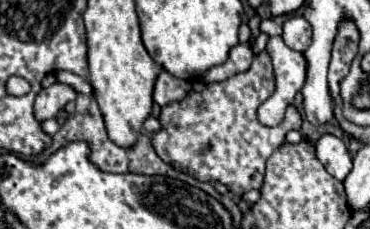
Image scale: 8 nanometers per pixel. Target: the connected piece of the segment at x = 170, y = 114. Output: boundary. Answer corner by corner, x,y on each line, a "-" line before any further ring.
262,51
258,57
254,57
254,63
246,73
238,73
222,83
206,85
202,93
192,91
186,99
162,107
162,113
160,113
162,131
158,131
154,135
152,145
154,145
156,153
160,155
160,159
164,163
172,165
176,171
182,171
198,181
212,181
212,179
220,181
228,187
228,191
232,191
234,195
240,197
242,193
246,193
250,189
258,189
262,185
266,159
274,153
274,149
278,149
284,143
284,137
290,129
300,129
300,125
302,125
302,117
296,111
296,107
292,107
292,105
286,109
284,121
276,127
266,127
258,121
256,109
272,93
274,93
272,63
270,63
268,53

